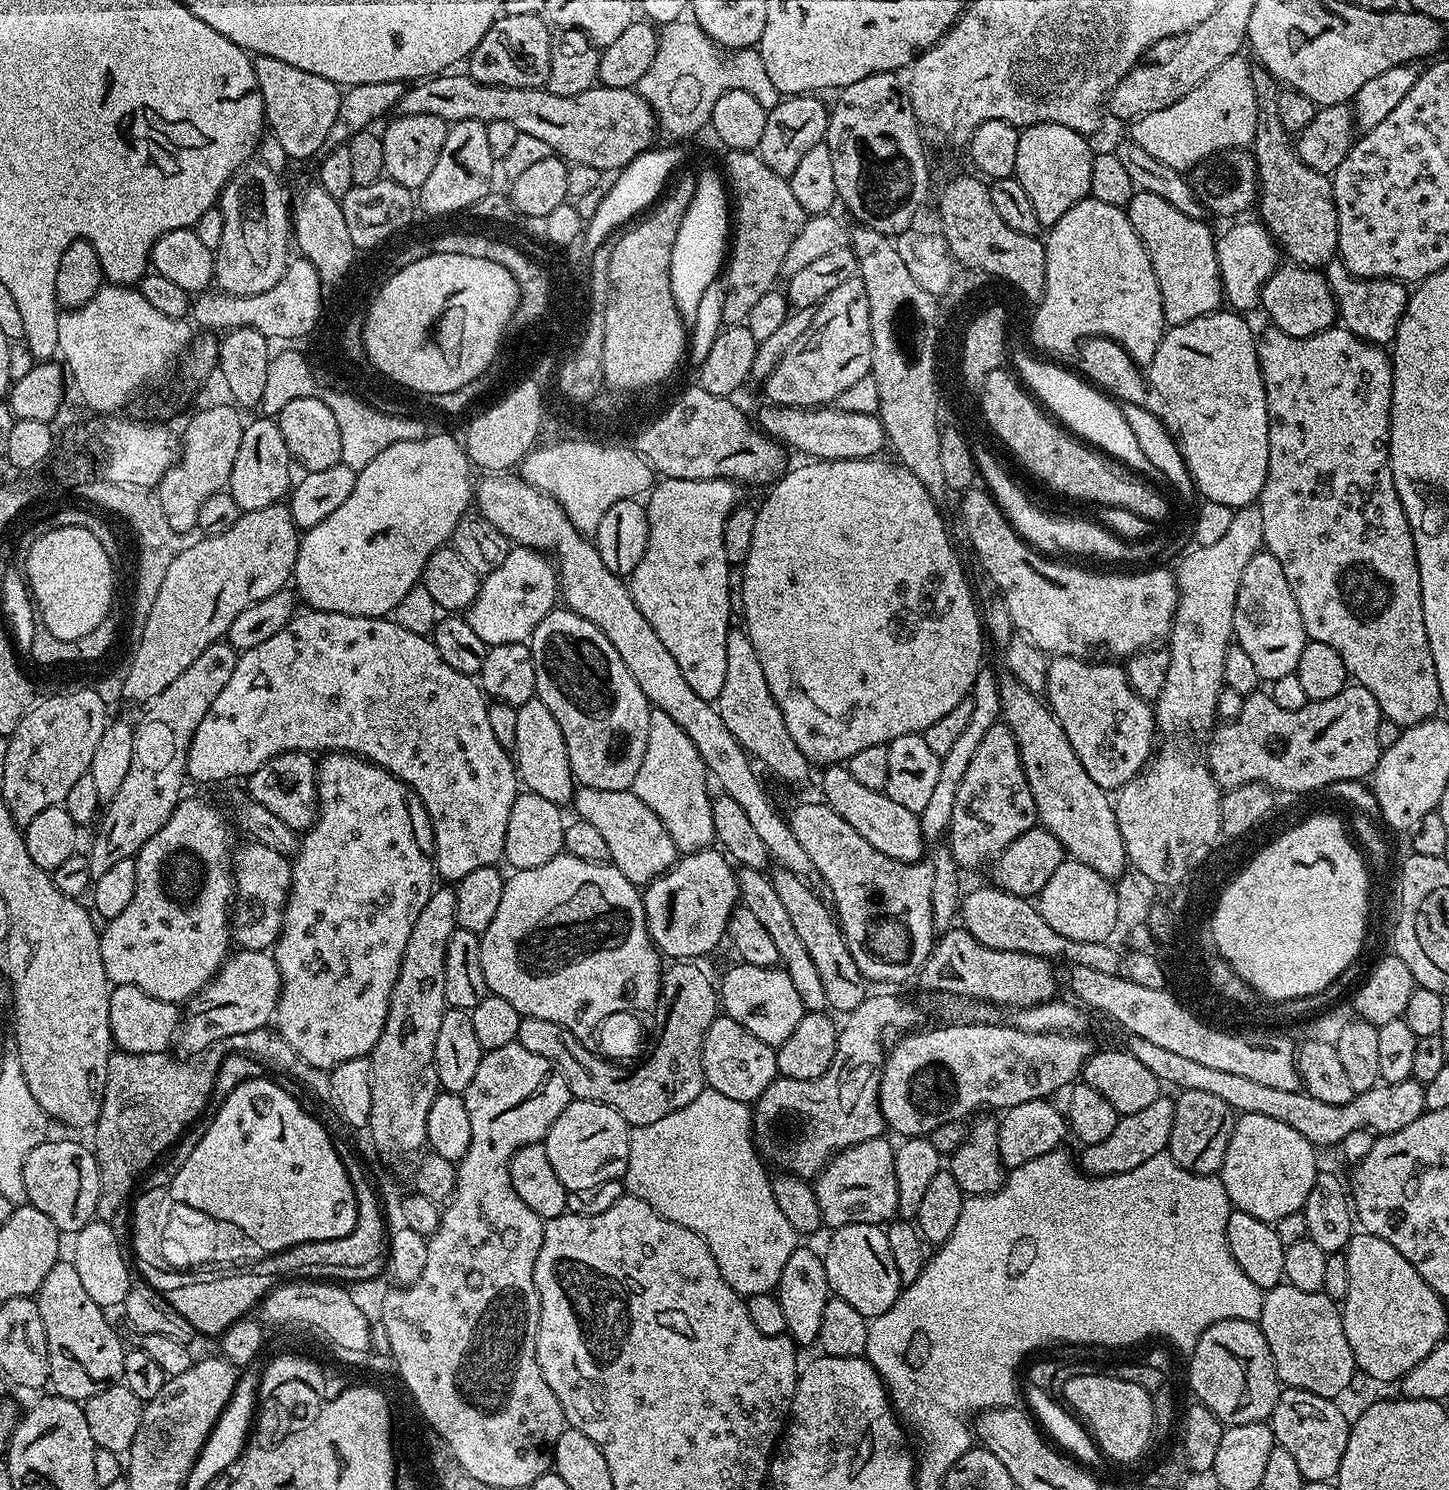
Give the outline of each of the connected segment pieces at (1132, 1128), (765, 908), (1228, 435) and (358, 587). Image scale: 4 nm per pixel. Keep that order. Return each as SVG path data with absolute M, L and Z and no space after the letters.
M1161 1094L1150 1106L1138 1110L1129 1116L1121 1115L1118 1126L1114 1126L1110 1138L1106 1142L1089 1144L1083 1149L1084 1160L1089 1164L1093 1173L1101 1176L1113 1176L1134 1170L1142 1166L1150 1158L1161 1155L1166 1149L1173 1129L1175 1099Z
M741 867L738 872L739 895L743 903L766 926L766 934L774 941L774 946L780 955L779 963L792 982L794 988L802 998L805 1009L810 1012L823 1012L828 1008L826 990L822 990L822 978L818 978L818 970L814 970L814 962L802 946L802 938L798 938L798 933L794 930L794 922L790 922L790 914L786 914L786 905L782 898L778 898L778 890L774 890L771 879L759 868Z
M1217 310L1185 324L1171 325L1146 368L1146 379L1154 382L1156 394L1167 398L1180 421L1188 457L1185 463L1192 483L1204 500L1222 502L1233 510L1256 504L1268 469L1268 403L1256 353L1256 336L1240 316Z
M428 434L422 440L398 440L381 449L366 467L357 471L354 490L350 490L350 496L341 505L333 509L328 516L322 518L317 524L313 524L299 537L296 561L293 562L291 572L291 579L294 582L296 580L297 589L295 588L295 591L298 593L299 599L308 600L307 607L317 612L341 612L351 616L387 617L395 609L401 597L421 579L426 559L425 549L420 549L424 544L424 539L428 539L427 547L429 549L441 547L455 530L457 520L461 519L462 513L465 511L463 508L467 504L471 505L473 503L474 486L472 480L470 482L468 478L468 468L470 469L468 455L465 454L461 441L457 437L455 440L452 436L432 436L432 434Z

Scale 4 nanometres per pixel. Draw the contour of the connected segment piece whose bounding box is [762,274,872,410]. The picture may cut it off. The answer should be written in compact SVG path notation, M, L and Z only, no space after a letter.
M854 275L846 278L846 282L841 282L838 286L834 286L834 290L830 290L830 294L826 294L824 299L816 305L816 313L814 320L807 327L806 332L784 354L780 356L780 361L775 366L772 373L769 374L767 380L762 384L762 388L768 391L768 396L773 405L785 406L793 410L801 409L802 404L820 404L816 406L824 406L827 400L835 401L850 386L854 386L854 382L869 379L872 371L872 335L870 334L870 298L866 296L866 286L862 282L860 275Z

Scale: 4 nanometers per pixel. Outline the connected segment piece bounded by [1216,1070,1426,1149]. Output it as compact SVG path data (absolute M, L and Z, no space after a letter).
M1216 1070L1216 1094L1237 1113L1266 1114L1278 1122L1286 1122L1302 1138L1306 1138L1317 1149L1328 1148L1331 1144L1340 1146L1348 1134L1363 1128L1371 1129L1376 1134L1387 1134L1410 1126L1424 1111L1425 1085L1419 1080L1410 1079L1397 1084L1379 1083L1376 1087L1358 1092L1345 1104L1327 1104L1318 1102L1318 1098L1308 1095L1303 1090L1291 1092L1278 1090L1274 1086L1262 1086L1254 1078L1242 1078L1242 1074L1230 1074L1226 1070Z

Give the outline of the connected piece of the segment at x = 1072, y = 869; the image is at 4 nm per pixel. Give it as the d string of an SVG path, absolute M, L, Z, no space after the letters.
M1071 858L1065 859L1058 870L1050 874L1050 882L1042 886L1038 894L1038 909L1054 930L1078 942L1107 941L1108 935L1117 931L1118 898L1113 881Z

